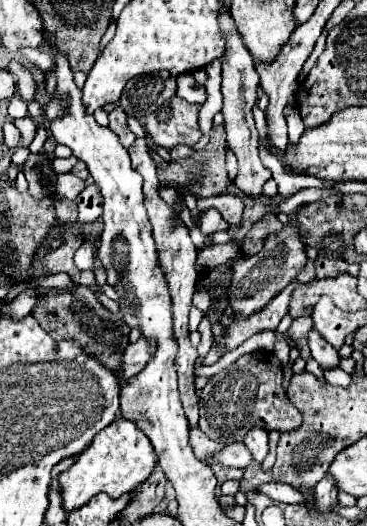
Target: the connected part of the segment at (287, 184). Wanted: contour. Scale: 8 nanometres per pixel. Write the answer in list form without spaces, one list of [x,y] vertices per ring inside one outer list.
[[[259,138],[258,150],[261,162],[265,167],[267,167],[267,169],[271,171],[272,178],[277,183],[278,191],[280,191],[284,197],[283,201],[287,200],[291,195],[301,189],[330,188],[337,183],[333,181],[317,179],[317,177],[313,176],[287,173],[278,158],[273,154],[269,154],[270,152],[267,151],[265,142],[261,138]]]

